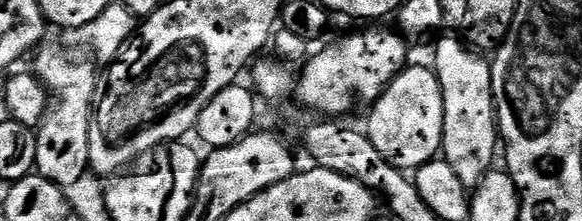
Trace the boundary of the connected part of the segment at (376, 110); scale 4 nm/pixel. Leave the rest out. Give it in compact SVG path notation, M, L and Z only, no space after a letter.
M407 65L405 70L401 70L390 81L386 91L369 107L369 110L370 119L364 127L365 133L372 140L372 144L376 144L376 152L380 152L380 156L384 156L384 160L388 160L390 166L395 166L403 172L413 172L439 157L444 136L444 96L438 75L429 65Z

